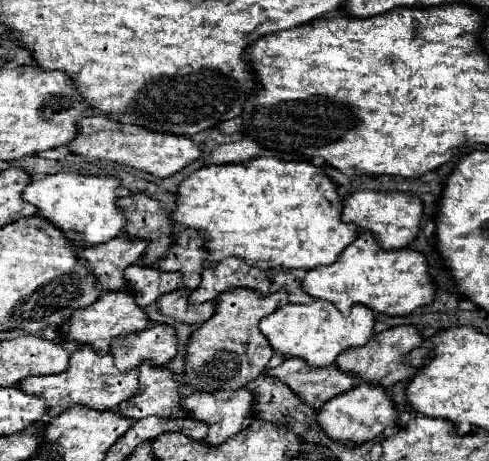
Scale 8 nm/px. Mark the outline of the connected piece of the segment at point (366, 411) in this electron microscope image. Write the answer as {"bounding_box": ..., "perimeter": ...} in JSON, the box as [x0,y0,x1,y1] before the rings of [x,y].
{"bounding_box":[316,381,396,445],"perimeter":[[[362,381],[356,387],[352,387],[350,391],[342,393],[342,395],[330,399],[326,405],[322,405],[318,411],[316,423],[334,441],[362,445],[366,441],[376,439],[378,435],[382,435],[382,431],[386,427],[394,427],[394,417],[396,417],[394,403],[386,395],[386,391]]]}

